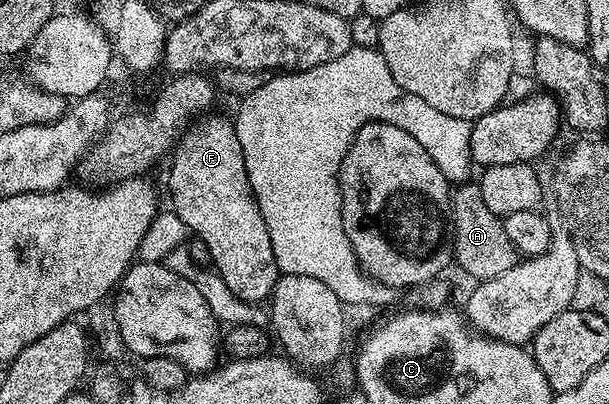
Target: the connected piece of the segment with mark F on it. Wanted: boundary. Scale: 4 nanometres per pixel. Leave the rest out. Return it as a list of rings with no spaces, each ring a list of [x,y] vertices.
[[[210,113],[196,119],[176,139],[171,151],[173,163],[169,166],[169,190],[173,193],[171,208],[183,220],[186,231],[205,245],[212,269],[220,276],[231,292],[250,304],[257,304],[260,298],[272,295],[279,277],[275,252],[271,248],[271,232],[259,212],[259,204],[247,176],[247,164],[243,160],[243,148],[239,148],[236,125],[219,115]]]

